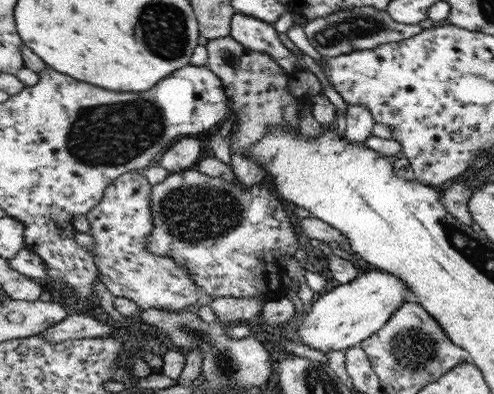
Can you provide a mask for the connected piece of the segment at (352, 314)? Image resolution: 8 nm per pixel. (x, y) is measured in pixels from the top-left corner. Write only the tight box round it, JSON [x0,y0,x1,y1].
[298,269,407,353]

